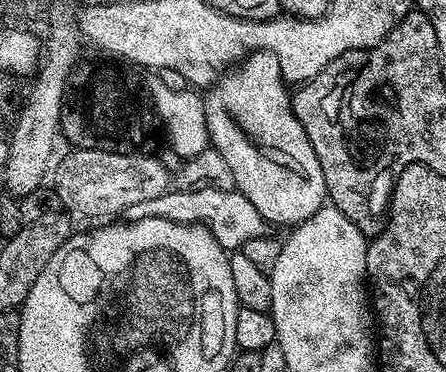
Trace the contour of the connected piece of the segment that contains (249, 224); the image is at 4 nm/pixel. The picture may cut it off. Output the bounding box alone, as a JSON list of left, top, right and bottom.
[126,188,269,250]

